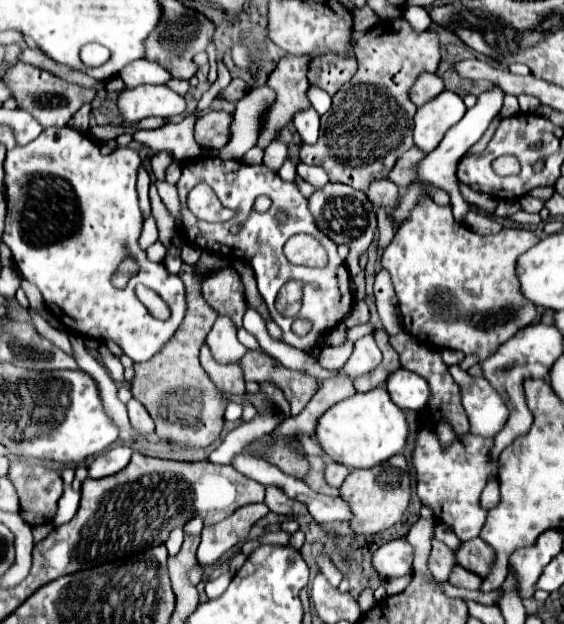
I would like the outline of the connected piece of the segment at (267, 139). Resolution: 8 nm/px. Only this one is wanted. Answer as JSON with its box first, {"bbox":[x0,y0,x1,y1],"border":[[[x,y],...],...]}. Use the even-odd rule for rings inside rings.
{"bbox":[257,56,311,150],"border":[[[283,56],[277,64],[277,68],[271,72],[269,80],[267,80],[267,86],[271,90],[275,90],[275,102],[267,108],[265,116],[263,116],[263,126],[261,126],[261,132],[259,132],[259,138],[257,138],[257,146],[261,150],[265,150],[277,136],[279,132],[289,126],[295,118],[297,112],[301,110],[307,110],[311,106],[309,98],[307,98],[307,92],[309,92],[309,80],[307,80],[307,62],[309,62],[309,56]]]}

